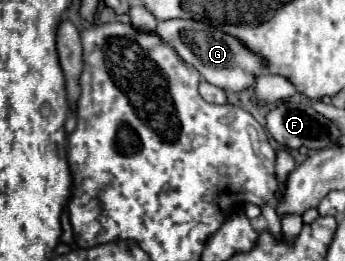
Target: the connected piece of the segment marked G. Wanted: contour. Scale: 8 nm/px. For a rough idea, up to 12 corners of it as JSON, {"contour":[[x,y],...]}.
{"contour":[[158,21],[156,33],[212,85],[250,89],[268,69],[208,23]]}

